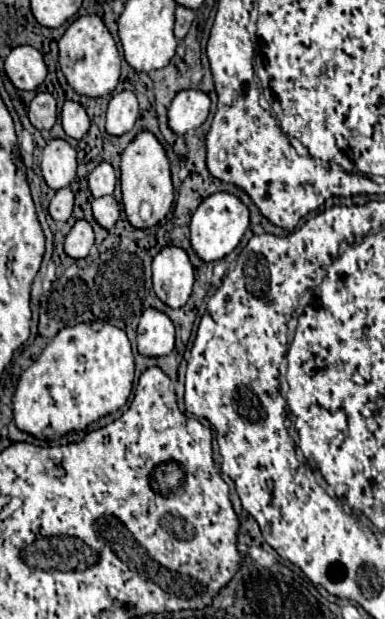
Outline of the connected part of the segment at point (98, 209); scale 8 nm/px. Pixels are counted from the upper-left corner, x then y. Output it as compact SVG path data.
M103 195L93 201L93 215L97 223L105 229L113 229L119 219L119 203L113 195Z

